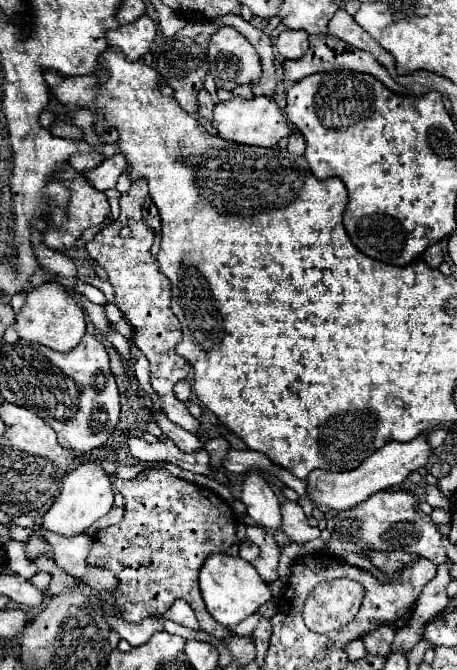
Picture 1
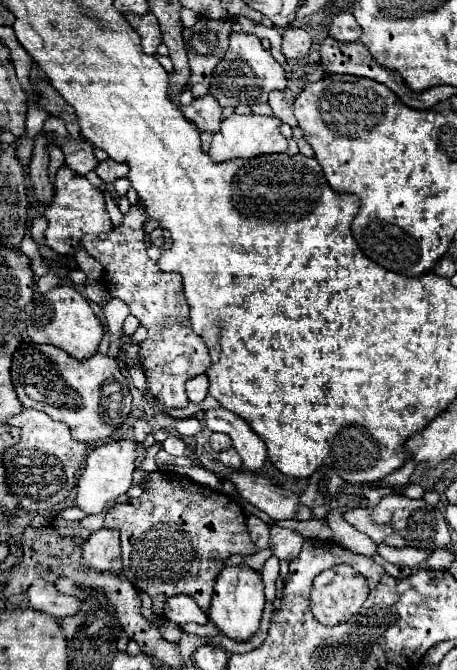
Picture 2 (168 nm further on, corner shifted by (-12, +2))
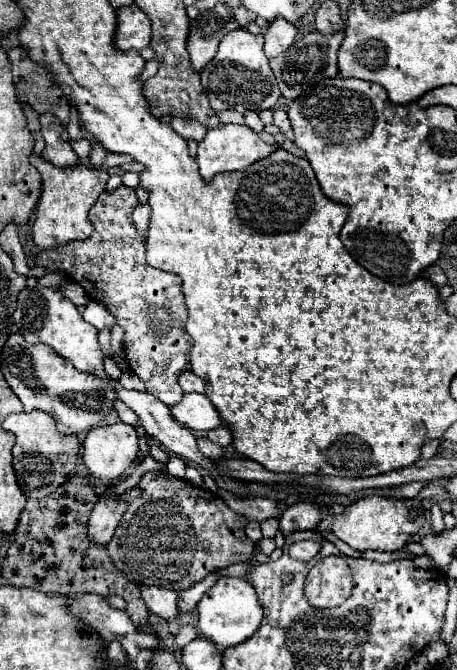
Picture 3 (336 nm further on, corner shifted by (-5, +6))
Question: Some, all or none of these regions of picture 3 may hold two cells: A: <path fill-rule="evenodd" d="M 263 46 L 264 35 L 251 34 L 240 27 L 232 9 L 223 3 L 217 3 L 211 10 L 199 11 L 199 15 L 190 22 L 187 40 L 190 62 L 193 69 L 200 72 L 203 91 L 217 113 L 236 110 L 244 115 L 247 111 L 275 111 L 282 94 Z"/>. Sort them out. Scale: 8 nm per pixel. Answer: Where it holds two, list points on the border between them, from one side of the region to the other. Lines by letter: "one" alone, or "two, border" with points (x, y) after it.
A: two, border (240, 27), (231, 30), (219, 42), (216, 54), (200, 71)

